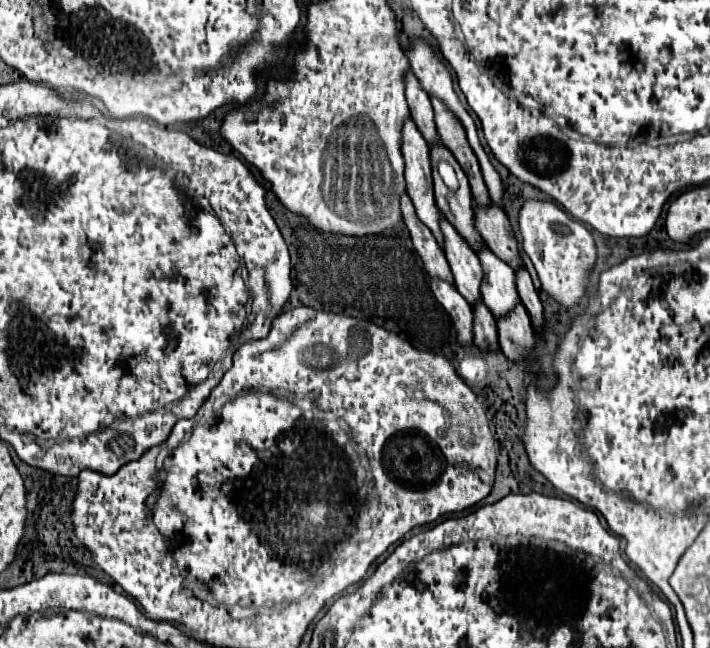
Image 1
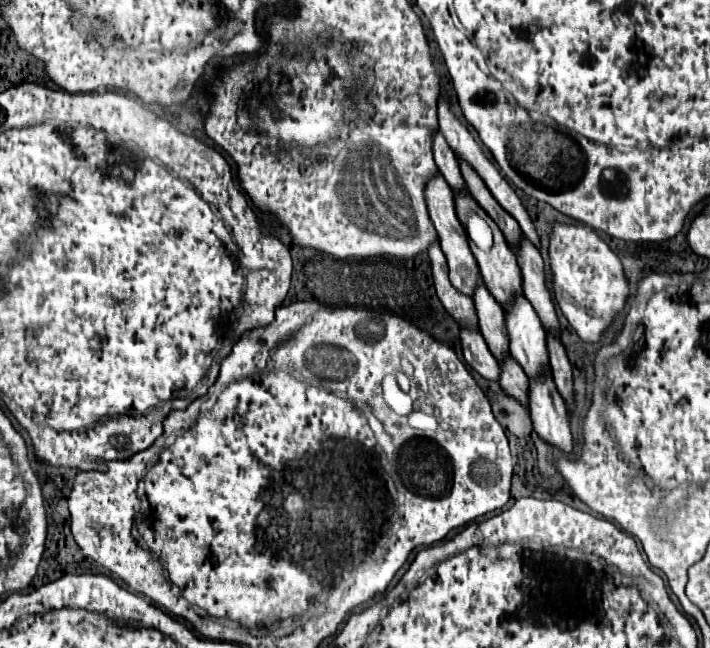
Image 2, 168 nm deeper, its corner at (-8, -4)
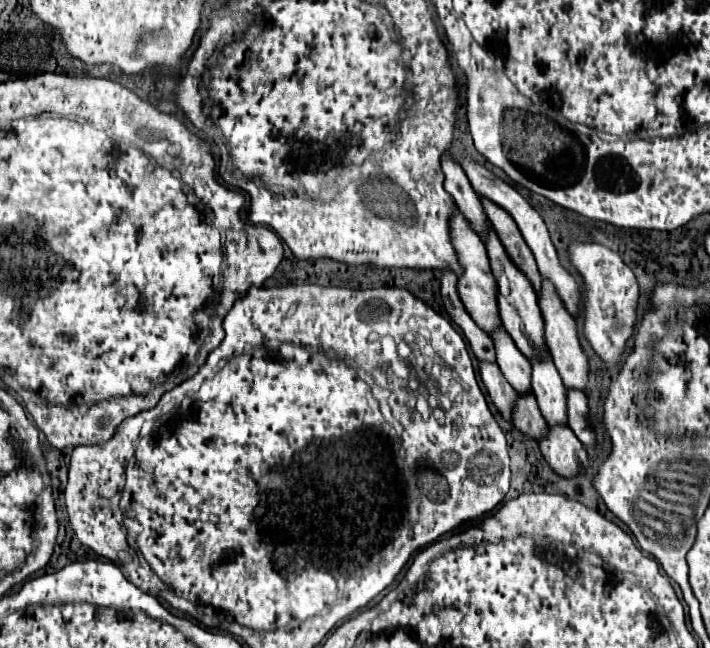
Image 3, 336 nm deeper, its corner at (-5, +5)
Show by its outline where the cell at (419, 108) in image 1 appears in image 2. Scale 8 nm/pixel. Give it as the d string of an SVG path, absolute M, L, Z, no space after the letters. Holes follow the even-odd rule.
M440 132L434 136L434 162L440 170L440 174L444 176L444 180L448 182L448 186L452 188L452 192L462 192L464 190L464 178L460 174L458 160Z

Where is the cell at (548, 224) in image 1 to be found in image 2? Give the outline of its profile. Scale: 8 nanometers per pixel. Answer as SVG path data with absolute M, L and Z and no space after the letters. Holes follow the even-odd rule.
M554 224L550 234L550 266L554 280L554 296L568 318L570 326L578 332L580 340L598 344L604 332L622 312L628 298L628 282L620 258L608 248L608 244L588 226Z

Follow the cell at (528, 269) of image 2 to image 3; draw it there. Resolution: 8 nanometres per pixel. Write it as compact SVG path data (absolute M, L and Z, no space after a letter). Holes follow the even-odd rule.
M541 279L541 291L539 291L539 309L545 321L545 345L549 347L551 355L553 355L553 363L565 383L565 387L581 387L585 389L587 385L587 357L579 345L577 339L577 325L573 321L573 317L569 315L569 311L565 309L561 297L555 291L555 285L549 279Z

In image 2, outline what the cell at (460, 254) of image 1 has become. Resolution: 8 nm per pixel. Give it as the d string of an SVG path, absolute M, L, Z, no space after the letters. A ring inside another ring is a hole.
M480 284L474 292L474 304L478 312L480 332L492 350L492 356L502 362L510 356L508 352L508 336L504 336L504 312L494 296L488 292L484 284Z

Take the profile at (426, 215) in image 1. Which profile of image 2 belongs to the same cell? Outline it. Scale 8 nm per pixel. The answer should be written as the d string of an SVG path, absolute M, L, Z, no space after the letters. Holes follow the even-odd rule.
M436 176L436 178L430 178L430 180L428 180L428 186L426 186L426 204L428 204L430 220L432 220L434 226L436 226L442 252L446 254L446 260L448 260L450 282L452 282L452 286L456 286L462 294L472 296L472 288L476 288L476 280L480 280L480 270L478 270L476 258L472 256L472 250L468 248L466 228L460 224L460 220L458 220L458 216L456 216L456 204L454 204L452 190L448 188L448 184L444 182L442 176Z

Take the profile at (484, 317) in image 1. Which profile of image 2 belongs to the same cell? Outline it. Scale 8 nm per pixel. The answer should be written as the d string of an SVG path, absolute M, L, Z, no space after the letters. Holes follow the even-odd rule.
M506 358L506 362L502 364L502 378L500 378L500 386L502 390L518 400L522 406L528 408L528 376L524 374L524 370L520 368L520 364L514 358Z

